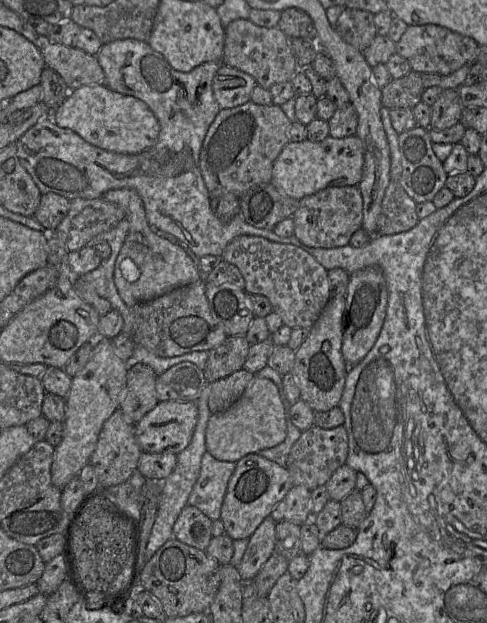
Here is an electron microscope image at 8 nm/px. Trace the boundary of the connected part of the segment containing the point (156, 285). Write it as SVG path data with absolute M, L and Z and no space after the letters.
M127 188L110 190L102 199L122 208L129 222L129 230L114 269L114 283L129 308L203 279L200 269L182 248L152 231L143 201L136 191Z

